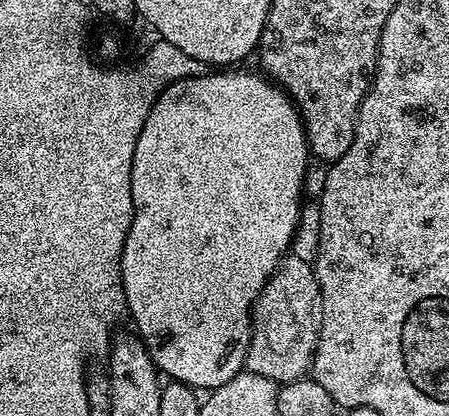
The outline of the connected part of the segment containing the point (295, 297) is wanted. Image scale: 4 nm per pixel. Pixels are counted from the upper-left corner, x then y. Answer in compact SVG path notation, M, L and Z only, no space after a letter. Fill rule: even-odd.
M294 254L284 256L275 267L275 273L267 279L267 284L251 309L251 341L247 347L246 371L261 374L261 378L269 378L280 386L304 379L311 371L311 360L315 357L322 321L323 295L315 277L314 267Z

